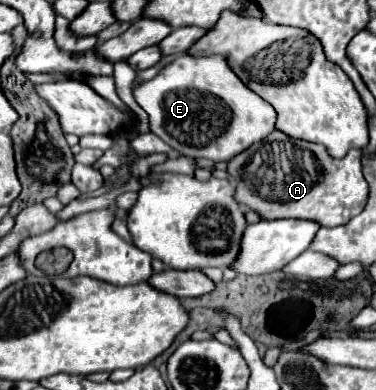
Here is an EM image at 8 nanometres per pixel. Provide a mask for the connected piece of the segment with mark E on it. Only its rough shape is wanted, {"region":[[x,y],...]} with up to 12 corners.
{"region":[[178,56],[134,88],[150,130],[228,162],[276,112],[222,56]]}

